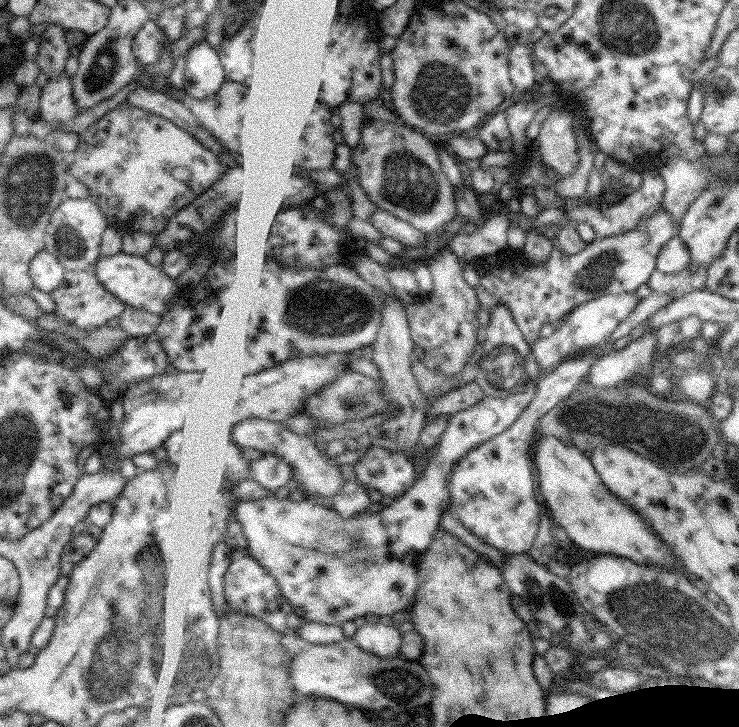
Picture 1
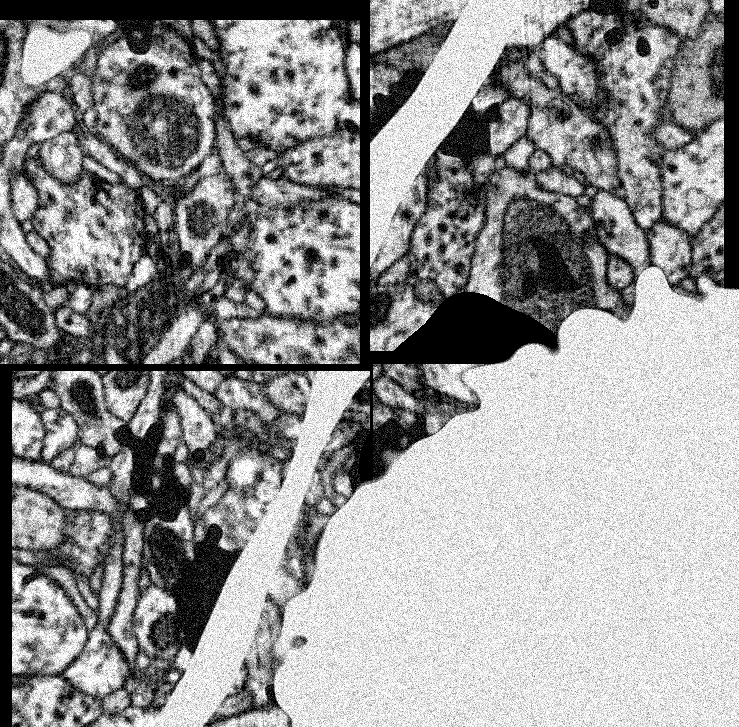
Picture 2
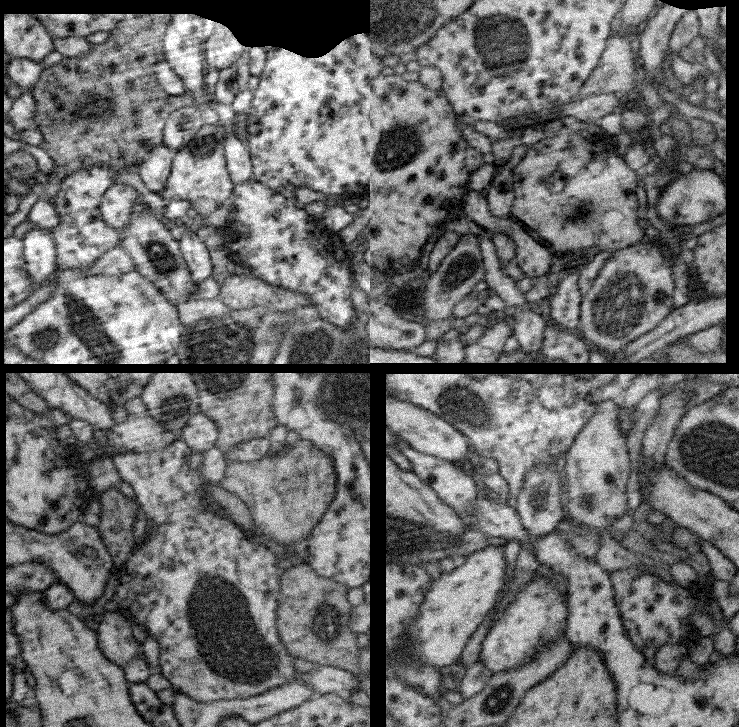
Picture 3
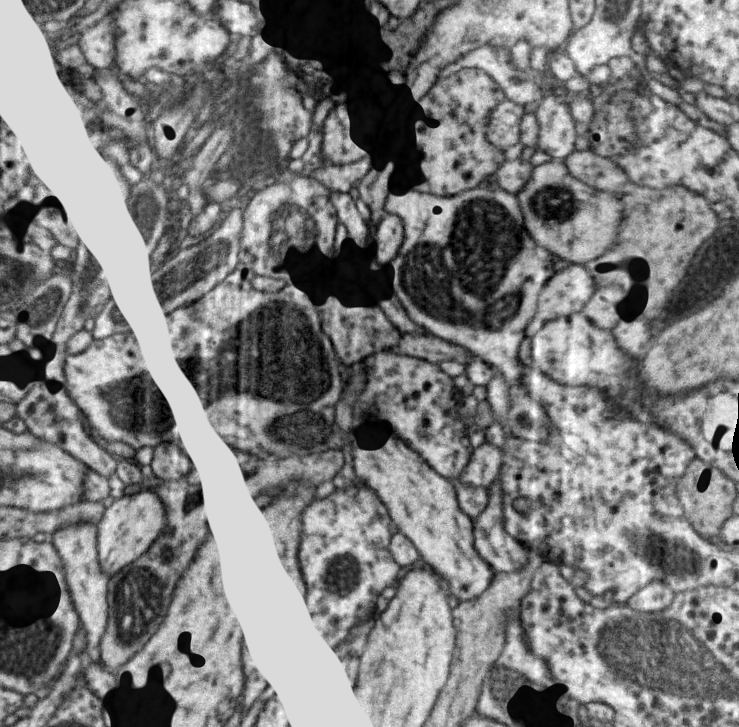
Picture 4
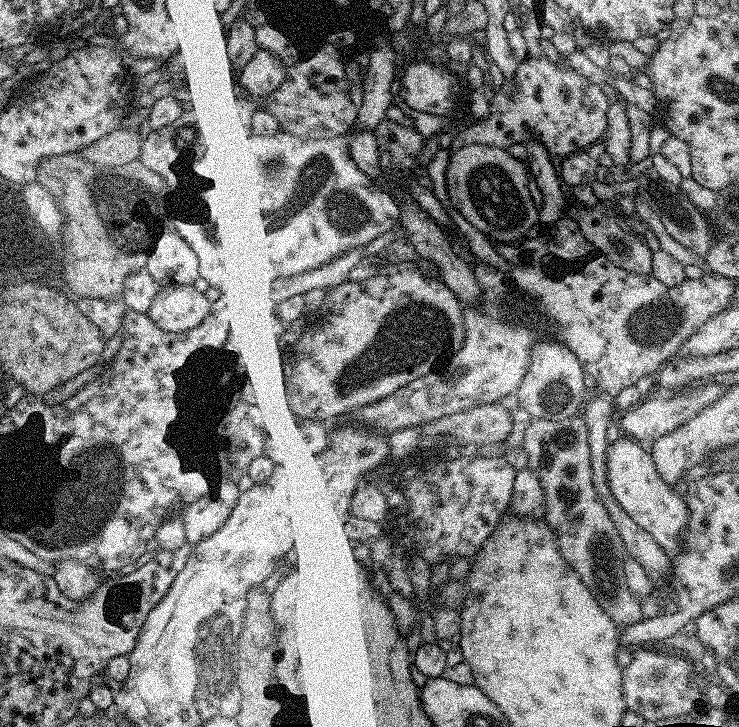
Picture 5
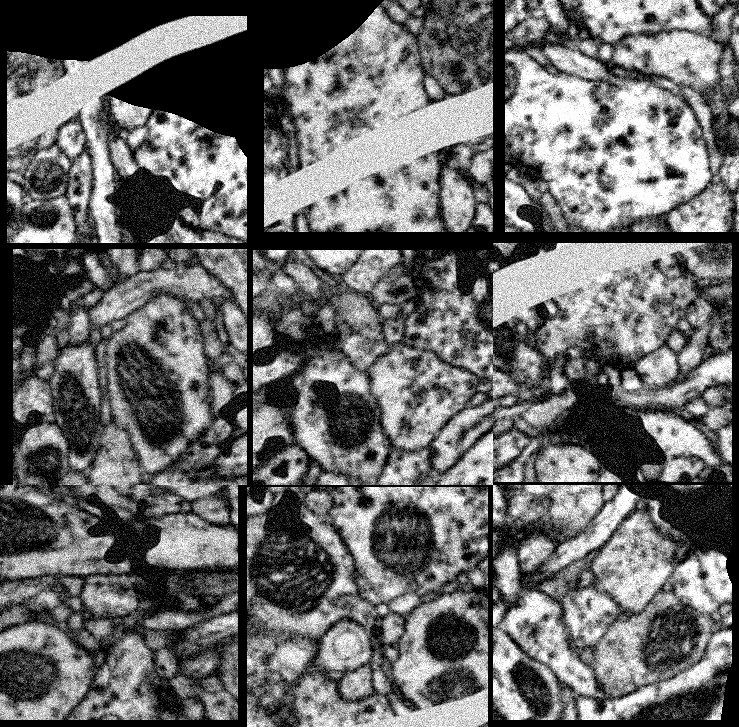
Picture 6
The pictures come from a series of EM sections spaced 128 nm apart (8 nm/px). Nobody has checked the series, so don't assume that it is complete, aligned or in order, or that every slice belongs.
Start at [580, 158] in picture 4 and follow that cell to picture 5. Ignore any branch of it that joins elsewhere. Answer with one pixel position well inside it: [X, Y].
[119, 147]

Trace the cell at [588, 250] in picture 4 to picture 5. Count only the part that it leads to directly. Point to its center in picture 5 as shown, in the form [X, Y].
[169, 152]

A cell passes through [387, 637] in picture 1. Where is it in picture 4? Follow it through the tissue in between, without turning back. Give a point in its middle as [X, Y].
[277, 718]

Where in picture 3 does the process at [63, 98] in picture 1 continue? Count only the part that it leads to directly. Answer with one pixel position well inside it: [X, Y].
[194, 245]

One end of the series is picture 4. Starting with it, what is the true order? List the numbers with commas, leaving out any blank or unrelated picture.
4, 5, 3, 1, 2, 6

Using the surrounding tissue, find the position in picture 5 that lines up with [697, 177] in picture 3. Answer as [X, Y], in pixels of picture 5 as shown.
[428, 72]

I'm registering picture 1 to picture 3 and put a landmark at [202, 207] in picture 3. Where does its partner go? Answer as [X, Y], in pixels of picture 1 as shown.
[55, 31]

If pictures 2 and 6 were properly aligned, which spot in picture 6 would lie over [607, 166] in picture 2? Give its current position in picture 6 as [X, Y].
[532, 706]

